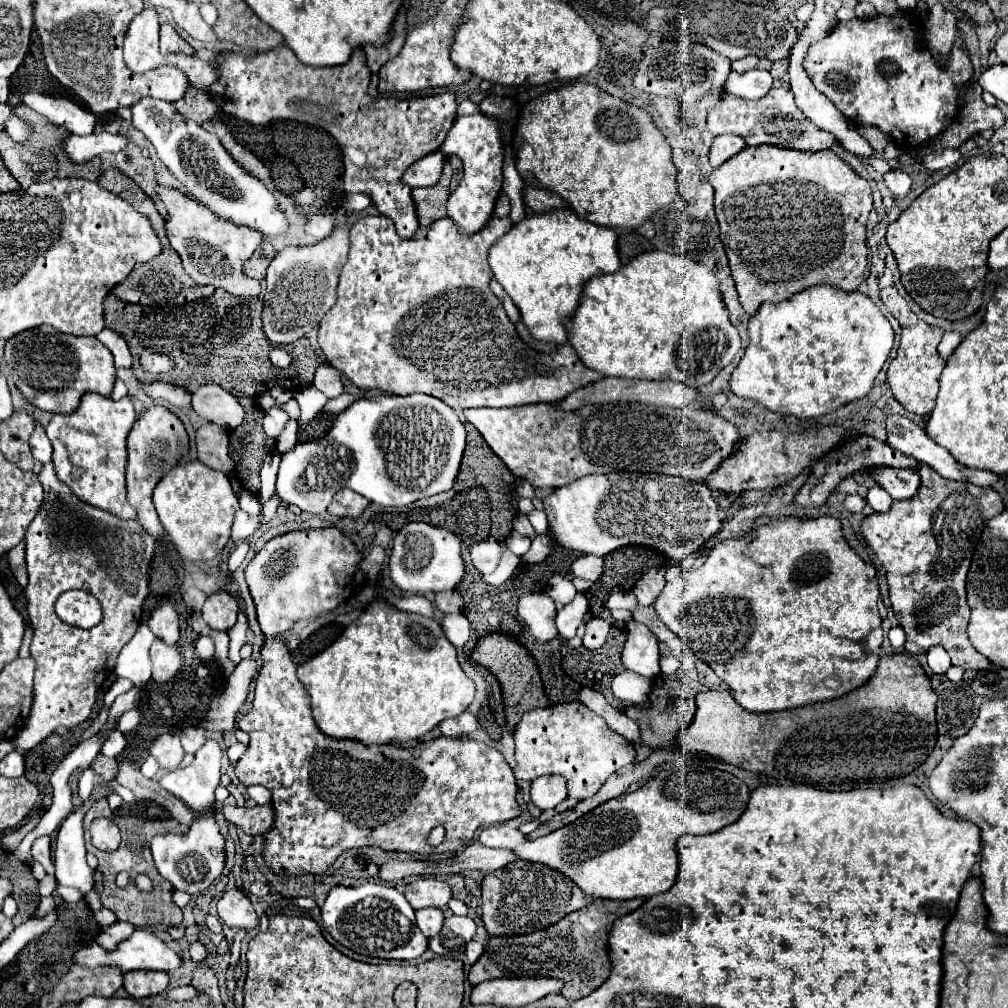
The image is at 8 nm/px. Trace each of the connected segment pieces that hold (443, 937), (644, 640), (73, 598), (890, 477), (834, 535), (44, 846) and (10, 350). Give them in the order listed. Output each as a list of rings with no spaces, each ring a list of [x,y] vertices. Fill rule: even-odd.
[[[450,916],[444,920],[440,936],[430,940],[430,950],[444,958],[466,960],[466,944],[476,934],[476,922],[470,916]]]
[[[632,622],[626,626],[628,638],[622,648],[622,666],[630,672],[654,678],[660,674],[660,652],[658,652],[658,640],[650,632],[650,628],[642,622]]]
[[[68,590],[56,602],[56,614],[62,622],[78,626],[78,628],[92,628],[100,622],[102,608],[98,600],[82,590]]]
[[[874,468],[874,480],[878,480],[878,484],[884,484],[886,492],[894,500],[908,500],[920,488],[920,476],[908,468]]]
[[[822,516],[822,518],[814,518],[814,520],[798,520],[798,518],[778,518],[772,524],[764,524],[760,526],[756,532],[752,532],[750,536],[744,538],[734,538],[734,540],[724,540],[720,544],[716,544],[706,562],[690,572],[684,572],[680,582],[666,584],[660,598],[654,604],[654,610],[658,614],[658,618],[670,628],[674,630],[682,642],[690,644],[692,652],[704,660],[706,664],[710,664],[710,668],[730,686],[734,700],[748,712],[778,712],[778,710],[788,710],[788,708],[798,708],[798,706],[806,706],[806,704],[814,704],[814,702],[828,702],[828,700],[836,700],[856,688],[860,688],[862,684],[866,684],[870,680],[870,676],[876,672],[876,664],[878,664],[878,654],[882,645],[882,618],[878,614],[878,598],[880,598],[879,590],[879,572],[870,566],[868,562],[864,562],[844,540],[842,530],[840,530],[840,522],[832,516]],[[726,598],[742,598],[748,602],[748,606],[716,606],[716,600],[726,600]]]
[[[40,836],[32,844],[32,858],[38,860],[48,874],[54,874],[54,864],[50,858],[50,836]]]
[[[38,326],[24,330],[6,340],[8,374],[22,396],[40,410],[54,414],[72,414],[86,392],[110,396],[116,380],[112,352],[96,338],[78,338],[54,330],[52,326]]]

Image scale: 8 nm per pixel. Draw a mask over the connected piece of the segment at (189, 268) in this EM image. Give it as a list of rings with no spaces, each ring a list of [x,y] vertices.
[[[156,184],[154,192],[158,194],[158,198],[164,202],[168,210],[166,238],[170,246],[178,252],[186,274],[196,284],[204,284],[204,286],[212,284],[216,288],[224,288],[234,296],[246,296],[246,298],[254,298],[260,294],[260,282],[244,276],[242,264],[254,254],[254,250],[262,242],[262,234],[218,220],[212,212],[206,212],[202,204],[186,196],[182,190]]]

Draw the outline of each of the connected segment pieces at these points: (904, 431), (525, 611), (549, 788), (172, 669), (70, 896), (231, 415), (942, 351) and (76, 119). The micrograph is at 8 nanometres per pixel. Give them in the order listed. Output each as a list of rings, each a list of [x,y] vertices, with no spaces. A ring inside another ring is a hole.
[[[890,416],[888,418],[888,444],[894,448],[894,450],[900,450],[924,464],[928,464],[930,468],[934,468],[938,474],[942,474],[944,478],[952,478],[952,480],[964,480],[964,482],[972,482],[976,486],[994,486],[998,482],[998,476],[992,474],[992,472],[984,472],[984,470],[970,470],[966,468],[964,464],[958,464],[958,460],[954,460],[950,456],[950,452],[946,452],[942,446],[930,442],[930,438],[926,436],[926,432],[914,424],[910,418],[906,416]]]
[[[544,592],[524,594],[518,600],[518,616],[522,618],[522,622],[526,622],[534,638],[552,640],[558,636],[558,630],[554,624],[556,606],[548,594]]]
[[[544,774],[530,782],[532,802],[540,810],[552,810],[566,798],[566,780],[558,774]]]
[[[154,640],[150,648],[150,658],[152,658],[152,680],[154,682],[168,682],[182,666],[180,652],[176,648],[162,644],[162,640]]]
[[[62,885],[56,886],[56,892],[67,902],[67,903],[78,903],[83,900],[84,896],[79,890],[74,888],[67,888]]]
[[[216,384],[200,386],[192,394],[192,408],[208,422],[214,422],[222,428],[236,428],[242,424],[246,412],[242,404],[226,390]]]
[[[946,332],[944,334],[942,342],[938,344],[938,354],[942,356],[942,360],[950,358],[950,354],[956,350],[956,346],[960,344],[960,340],[962,340],[962,336],[958,332]]]
[[[26,92],[22,102],[32,110],[44,114],[54,124],[64,126],[72,134],[92,134],[96,126],[96,116],[82,108],[80,104],[72,102],[70,98],[56,98],[40,92]]]

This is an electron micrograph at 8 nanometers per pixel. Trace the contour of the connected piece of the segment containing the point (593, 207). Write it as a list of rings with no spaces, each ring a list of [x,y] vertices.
[[[564,84],[526,102],[520,108],[520,118],[514,126],[512,146],[516,152],[516,170],[524,184],[558,192],[566,206],[574,208],[580,218],[598,226],[636,228],[648,220],[654,210],[674,202],[676,196],[672,148],[652,124],[650,114],[630,102],[606,94],[594,84]]]

